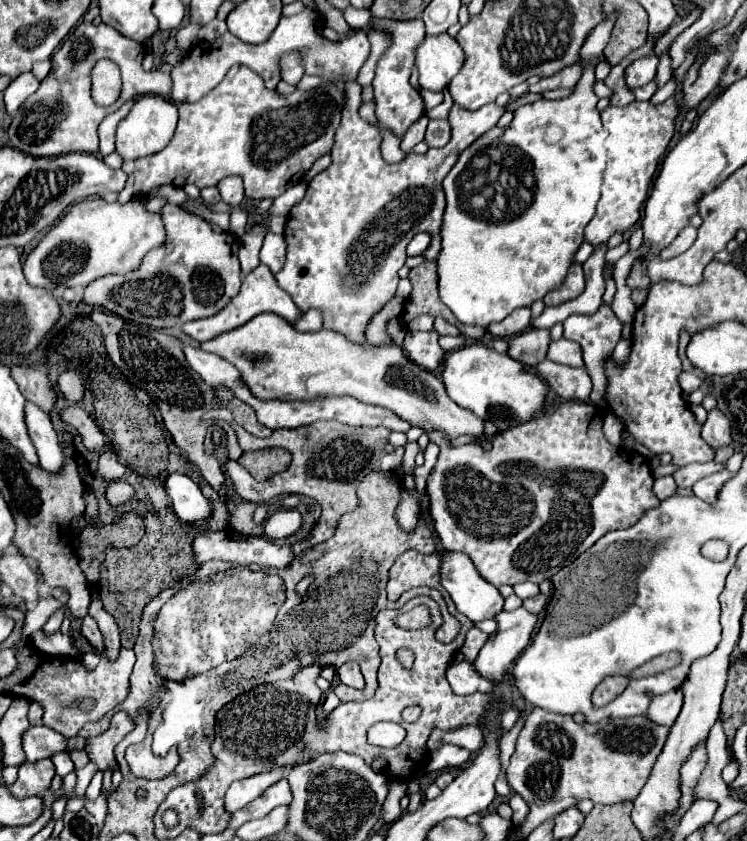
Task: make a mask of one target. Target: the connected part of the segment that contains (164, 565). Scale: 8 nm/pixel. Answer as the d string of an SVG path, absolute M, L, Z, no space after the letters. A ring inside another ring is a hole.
M133 482L135 488L135 498L125 504L127 510L133 510L137 514L145 514L145 534L139 544L131 548L108 548L106 558L101 564L101 578L99 578L99 592L103 598L105 610L115 618L119 630L121 630L121 646L123 648L133 648L135 638L139 634L139 622L141 622L141 612L147 606L151 598L155 598L161 590L173 586L173 582L191 576L195 572L195 560L193 560L193 550L191 550L191 538L197 530L207 530L209 522L211 526L225 526L227 528L227 508L219 500L219 494L215 492L215 510L211 520L201 520L197 524L185 524L183 520L177 520L177 514L173 512L171 500L165 494L163 482ZM117 602L125 602L125 618L123 610L117 610Z

